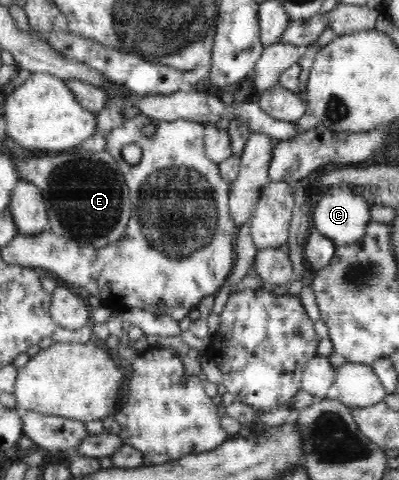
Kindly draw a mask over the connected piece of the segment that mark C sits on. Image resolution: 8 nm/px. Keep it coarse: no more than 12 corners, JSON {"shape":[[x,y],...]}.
{"shape":[[352,183],[323,191],[314,228],[336,246],[358,242],[371,205]]}

